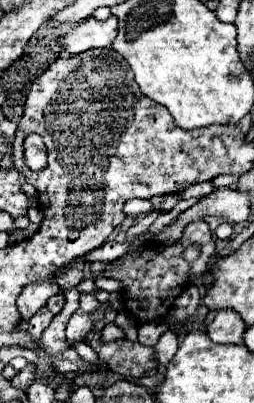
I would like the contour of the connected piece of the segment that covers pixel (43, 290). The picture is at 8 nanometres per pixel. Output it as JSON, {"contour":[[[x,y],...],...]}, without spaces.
{"contour":[[[52,277],[44,279],[42,283],[30,283],[30,285],[26,285],[22,289],[18,301],[16,301],[16,305],[18,305],[20,313],[22,313],[22,319],[30,319],[56,293],[60,293],[60,287],[56,285],[56,281]]]}

